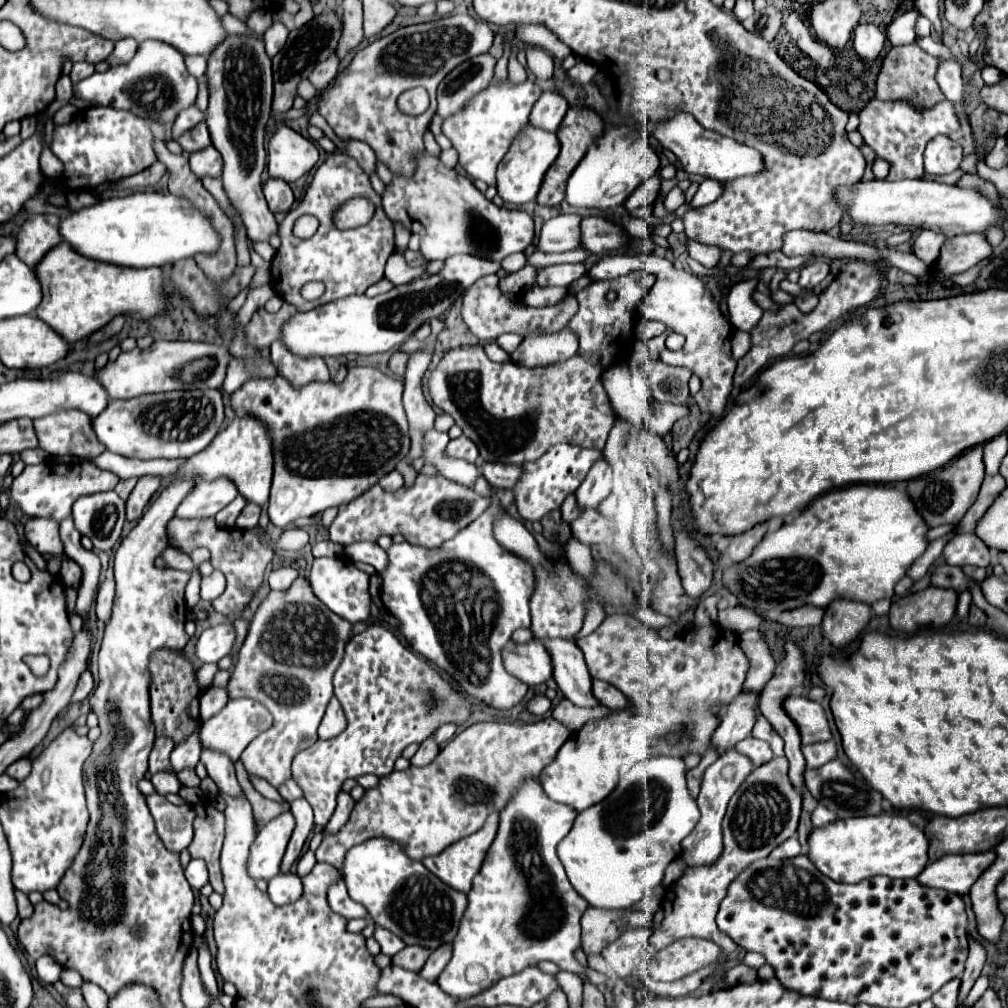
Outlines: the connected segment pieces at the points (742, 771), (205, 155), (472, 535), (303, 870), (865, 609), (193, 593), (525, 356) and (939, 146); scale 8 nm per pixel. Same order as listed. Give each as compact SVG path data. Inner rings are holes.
M730 750L724 752L722 756L718 756L718 760L704 772L702 778L702 788L698 794L698 808L700 808L700 822L694 828L694 832L690 832L690 836L686 836L686 840L682 842L682 856L680 860L684 862L684 868L698 868L698 866L710 866L714 864L720 854L722 854L722 818L726 814L726 806L730 796L738 790L738 786L748 778L748 774L752 772L752 762L750 758L746 758L744 754Z
M206 146L206 148L190 154L190 170L198 178L202 178L202 176L220 178L220 174L222 174L222 158L218 156L218 152L212 146Z
M498 500L438 548L394 542L386 550L388 566L380 572L380 598L386 612L398 620L398 634L406 638L414 652L450 672L468 696L506 710L528 692L522 680L506 672L502 650L514 630L530 628L530 598L536 580L518 556L510 556L494 540L490 524L494 508L500 508Z
M306 852L300 860L298 860L298 864L296 864L296 874L302 878L302 876L306 876L310 870L312 870L312 866L316 864L316 860L314 860L314 852Z
M838 598L826 606L822 620L822 634L834 646L852 642L870 620L870 606L846 598Z
M193 571L184 594L186 606L188 609L193 609L195 605L200 601L201 580L202 577L200 576L199 571Z
M562 330L558 334L534 334L522 340L522 344L512 352L512 360L522 366L538 366L566 360L574 356L576 350L578 342L572 332Z
M936 136L924 150L924 170L944 176L954 172L962 160L962 146L948 136Z

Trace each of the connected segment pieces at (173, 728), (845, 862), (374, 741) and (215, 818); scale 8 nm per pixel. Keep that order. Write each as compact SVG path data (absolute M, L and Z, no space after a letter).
M158 652L158 656L154 656L154 664L150 664L150 670L154 672L154 684L150 684L150 702L156 736L166 734L178 742L182 736L194 732L194 728L200 724L198 700L202 690L196 684L196 674L182 652Z
M878 814L878 816L858 816L836 820L826 828L814 828L808 838L810 860L816 868L836 880L856 884L858 880L870 878L874 874L884 874L888 878L916 878L928 864L930 840L924 830L914 826L904 814Z
M370 624L364 632L350 638L350 642L346 644L342 664L334 674L334 696L340 700L344 708L348 720L346 730L336 738L318 740L310 748L298 752L292 762L292 778L298 780L300 788L304 790L304 798L312 806L314 820L318 826L328 824L336 808L336 796L344 780L362 774L378 774L378 776L390 774L394 770L396 758L402 754L402 750L408 744L424 742L442 724L452 722L456 726L462 726L468 722L472 714L472 704L462 692L458 692L436 668L432 668L428 660L420 658L418 654L402 646L400 640L388 628L378 624Z
M202 800L194 804L194 840L190 842L188 850L192 858L202 858L208 866L210 884L216 892L222 894L222 874L220 874L220 850L224 842L225 814L218 808L206 804Z

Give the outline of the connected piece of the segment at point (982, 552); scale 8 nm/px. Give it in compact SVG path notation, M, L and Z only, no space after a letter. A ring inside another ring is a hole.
M972 532L972 534L958 534L954 536L946 548L944 548L944 558L946 564L950 566L990 566L992 560L992 550Z

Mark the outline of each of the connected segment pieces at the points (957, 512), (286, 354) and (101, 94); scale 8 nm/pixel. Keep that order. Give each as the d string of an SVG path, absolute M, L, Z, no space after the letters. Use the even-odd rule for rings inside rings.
M974 446L960 454L956 460L946 464L944 468L938 468L922 478L916 478L908 484L908 494L912 496L918 512L928 520L928 524L940 526L940 524L956 524L964 518L966 510L974 504L980 484L984 480L984 450L982 446Z
M282 340L272 342L272 362L278 368L278 374L286 376L294 386L308 384L310 380L330 380L328 366L320 356L296 356L286 348L286 344L282 344Z
M142 42L138 46L136 56L128 64L112 66L106 72L94 72L92 76L74 84L74 96L84 100L94 100L102 106L114 106L134 112L140 118L156 120L156 122L174 122L178 110L186 108L186 104L194 104L196 100L196 80L188 76L184 66L184 56L170 44L162 42ZM142 84L142 98L140 98Z

